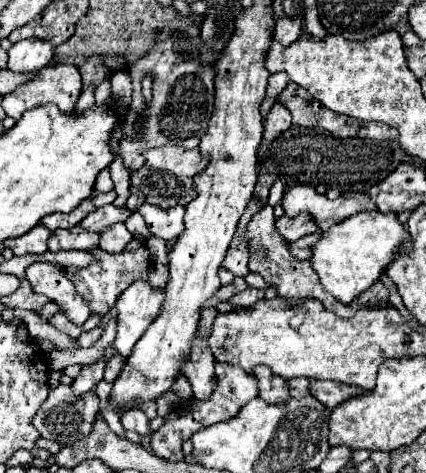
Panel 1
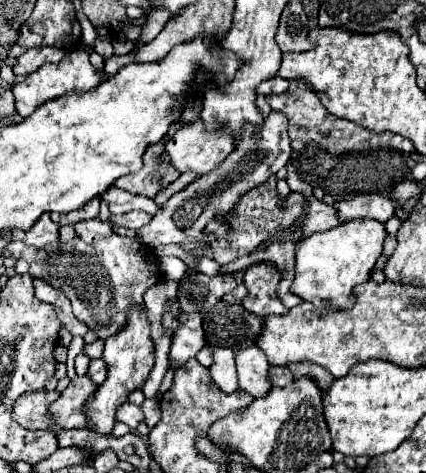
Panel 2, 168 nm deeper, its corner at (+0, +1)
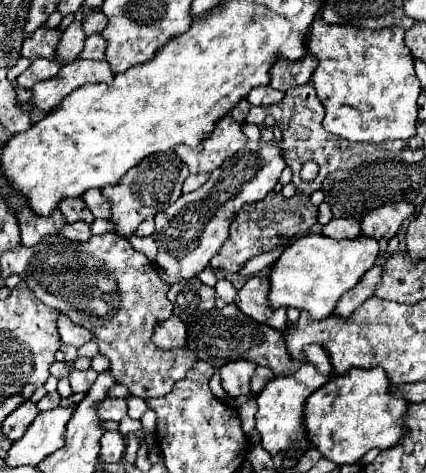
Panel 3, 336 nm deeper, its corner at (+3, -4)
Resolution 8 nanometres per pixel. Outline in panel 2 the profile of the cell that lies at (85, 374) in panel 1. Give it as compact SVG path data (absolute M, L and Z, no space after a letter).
M76 375L66 391L60 395L58 401L54 401L48 409L52 427L48 429L50 433L58 435L60 431L68 429L78 429L84 425L84 405L94 393L96 385L90 383L86 375Z

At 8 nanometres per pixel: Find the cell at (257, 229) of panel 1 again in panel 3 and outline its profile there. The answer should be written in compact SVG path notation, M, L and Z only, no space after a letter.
M251 276L239 290L235 304L243 314L255 318L255 322L263 322L275 330L283 330L287 324L287 314L283 308L271 308L267 294L269 294L269 280Z

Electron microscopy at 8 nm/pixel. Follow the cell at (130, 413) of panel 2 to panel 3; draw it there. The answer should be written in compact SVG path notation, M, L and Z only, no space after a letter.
M107 398L107 402L103 402L99 408L99 414L103 414L103 420L121 422L127 416L127 402L119 398Z

